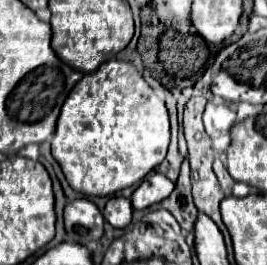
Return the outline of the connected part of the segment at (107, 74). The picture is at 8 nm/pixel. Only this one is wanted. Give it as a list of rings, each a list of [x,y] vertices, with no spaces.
[[[107,60],[95,72],[85,74],[67,96],[57,130],[51,140],[51,154],[59,162],[69,186],[87,196],[109,196],[149,174],[165,160],[169,146],[169,112],[165,100],[143,80],[127,60]]]

